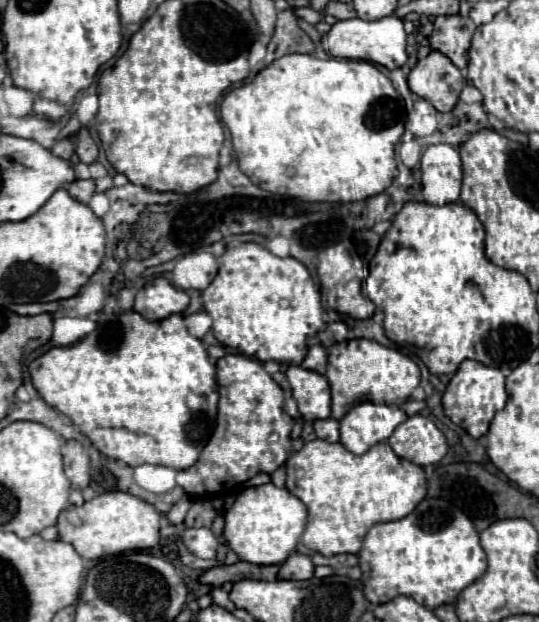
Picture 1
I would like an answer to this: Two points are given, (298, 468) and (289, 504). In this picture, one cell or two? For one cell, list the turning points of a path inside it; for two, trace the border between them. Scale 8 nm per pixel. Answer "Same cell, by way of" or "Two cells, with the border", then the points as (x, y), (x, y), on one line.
Two cells, with the border (285, 487), (292, 494), (294, 494), (296, 498), (299, 498), (306, 505), (307, 524), (304, 532)

